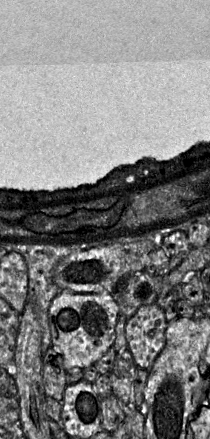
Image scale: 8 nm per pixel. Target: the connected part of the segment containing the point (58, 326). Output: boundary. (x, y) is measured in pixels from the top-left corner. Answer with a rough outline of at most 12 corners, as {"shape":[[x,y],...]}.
{"shape":[[59,290],[51,346],[67,372],[113,346],[114,295]]}

